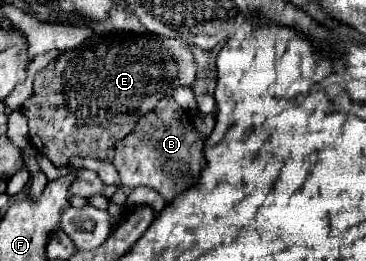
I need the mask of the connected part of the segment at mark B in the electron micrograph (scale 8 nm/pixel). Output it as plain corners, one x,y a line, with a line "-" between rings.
164,96
160,106
144,114
138,124
142,124
138,126
140,132
132,132
116,144
112,164
120,174
122,186
148,186
158,190
164,200
170,202
174,196
196,184
204,166
204,140
194,130
186,110
182,110
172,96

